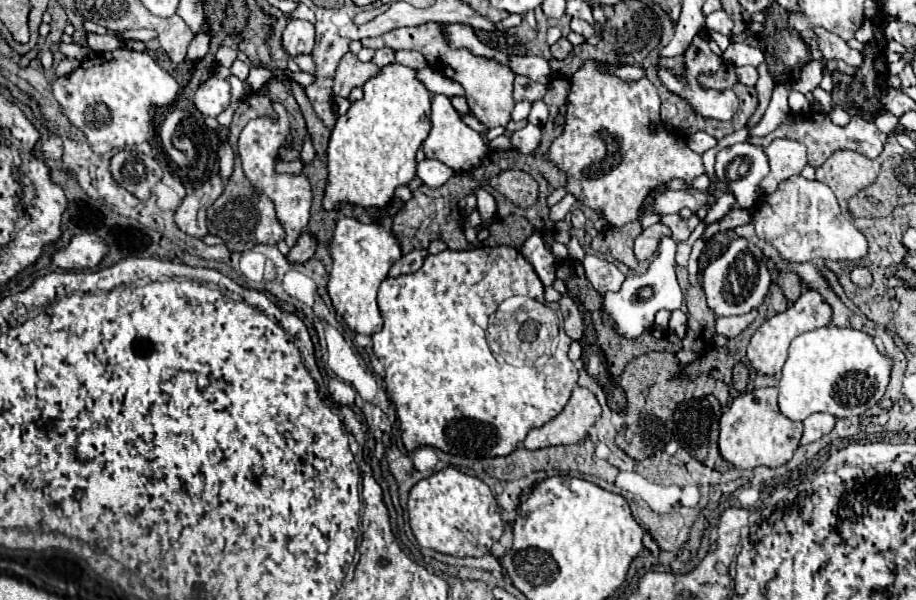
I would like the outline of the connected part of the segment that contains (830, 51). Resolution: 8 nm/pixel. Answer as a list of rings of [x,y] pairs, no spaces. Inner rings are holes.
[[[813,28],[813,32],[817,34],[817,42],[819,42],[819,48],[823,52],[823,56],[827,60],[843,60],[851,66],[861,66],[863,62],[863,56],[859,50],[851,50],[843,38],[839,38],[837,34],[833,32],[827,32],[823,28]]]

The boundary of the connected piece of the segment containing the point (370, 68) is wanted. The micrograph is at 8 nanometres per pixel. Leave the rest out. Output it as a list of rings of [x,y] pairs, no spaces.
[[[347,52],[337,68],[333,94],[347,98],[355,86],[363,86],[369,78],[377,76],[381,68],[373,62],[361,62],[353,52]]]

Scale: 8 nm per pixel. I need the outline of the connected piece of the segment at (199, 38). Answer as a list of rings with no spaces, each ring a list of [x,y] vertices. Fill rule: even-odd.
[[[205,22],[203,24],[203,28],[201,28],[201,32],[193,38],[193,42],[191,42],[191,46],[189,46],[189,52],[187,52],[187,60],[201,60],[205,54],[207,54],[207,50],[209,50],[209,40],[211,40],[211,36],[207,34],[207,30],[209,30],[209,24]]]

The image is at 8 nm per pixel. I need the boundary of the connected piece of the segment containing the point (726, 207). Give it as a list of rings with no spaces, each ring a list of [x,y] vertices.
[[[725,194],[725,196],[715,204],[715,206],[711,206],[711,208],[707,210],[707,214],[705,214],[703,222],[705,222],[705,224],[715,222],[715,220],[723,218],[731,208],[733,208],[733,196],[731,196],[731,194]]]

